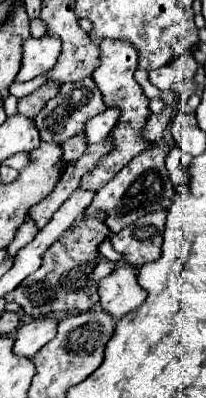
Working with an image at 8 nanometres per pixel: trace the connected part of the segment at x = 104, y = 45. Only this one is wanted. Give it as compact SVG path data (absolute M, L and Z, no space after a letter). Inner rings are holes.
M102 41L100 43L100 67L98 71L94 71L92 79L98 85L98 89L104 95L104 103L110 109L120 109L120 119L116 123L116 127L110 133L110 141L112 141L112 149L108 155L104 155L96 167L92 171L88 171L86 175L82 175L80 179L80 189L92 191L96 193L98 189L102 189L122 167L126 167L136 155L148 151L152 147L152 141L142 137L142 129L146 127L146 121L150 117L150 99L144 95L142 87L136 83L134 79L134 71L138 65L138 53L136 49L126 43L126 41Z

